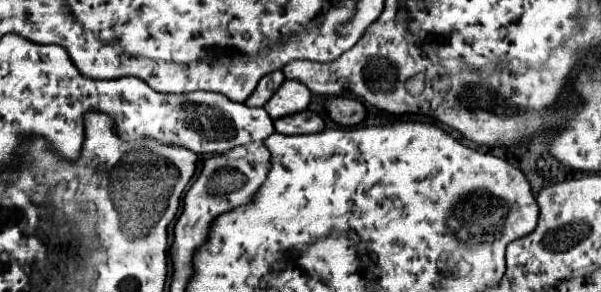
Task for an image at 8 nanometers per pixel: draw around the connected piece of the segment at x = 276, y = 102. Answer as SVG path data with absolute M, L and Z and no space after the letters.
M285 80L263 108L273 120L277 120L281 116L307 110L309 102L311 102L311 92L307 90L307 86L295 80Z

